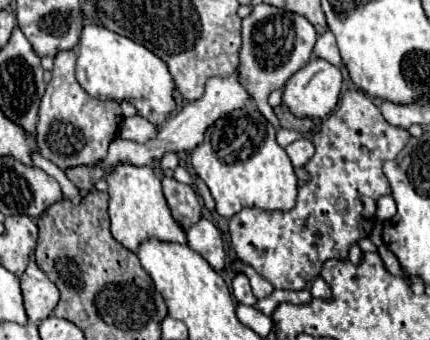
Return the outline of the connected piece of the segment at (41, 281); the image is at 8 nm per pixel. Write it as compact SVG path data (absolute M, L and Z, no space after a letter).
M34 253L30 255L27 270L21 276L21 290L23 290L23 300L25 300L29 322L33 324L39 324L41 320L49 318L53 308L59 302L57 286L35 264Z

